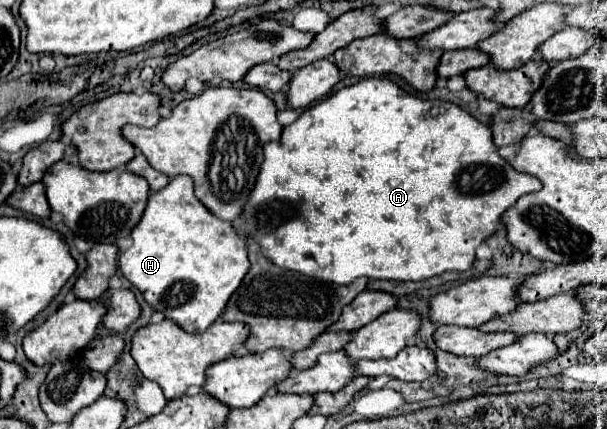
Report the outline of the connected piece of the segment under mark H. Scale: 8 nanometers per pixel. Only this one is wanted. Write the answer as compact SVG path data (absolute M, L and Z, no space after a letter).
M175 176L159 192L151 192L147 208L139 224L131 230L133 244L119 254L119 272L125 276L147 300L147 304L161 312L167 320L179 324L185 332L207 330L223 312L227 300L239 288L249 270L245 240L233 230L231 222L213 216L193 194L193 180L189 176Z

